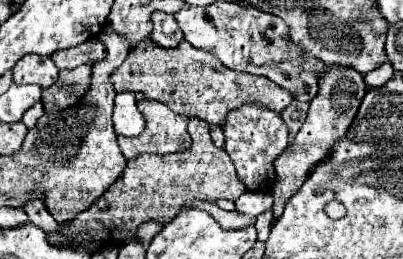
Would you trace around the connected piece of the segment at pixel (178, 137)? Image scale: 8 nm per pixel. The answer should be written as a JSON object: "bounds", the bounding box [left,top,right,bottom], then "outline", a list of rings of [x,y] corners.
{"bounds":[117,100,191,160],"outline":[[[141,100],[141,102],[137,102],[137,108],[143,114],[143,120],[145,120],[143,132],[139,136],[131,136],[131,138],[127,138],[127,136],[117,138],[119,148],[121,148],[121,152],[127,160],[141,156],[141,154],[147,154],[147,152],[167,154],[167,152],[183,152],[183,150],[191,148],[191,136],[187,132],[189,116],[177,114],[167,104],[161,104],[161,102],[155,102],[155,100]]]}

